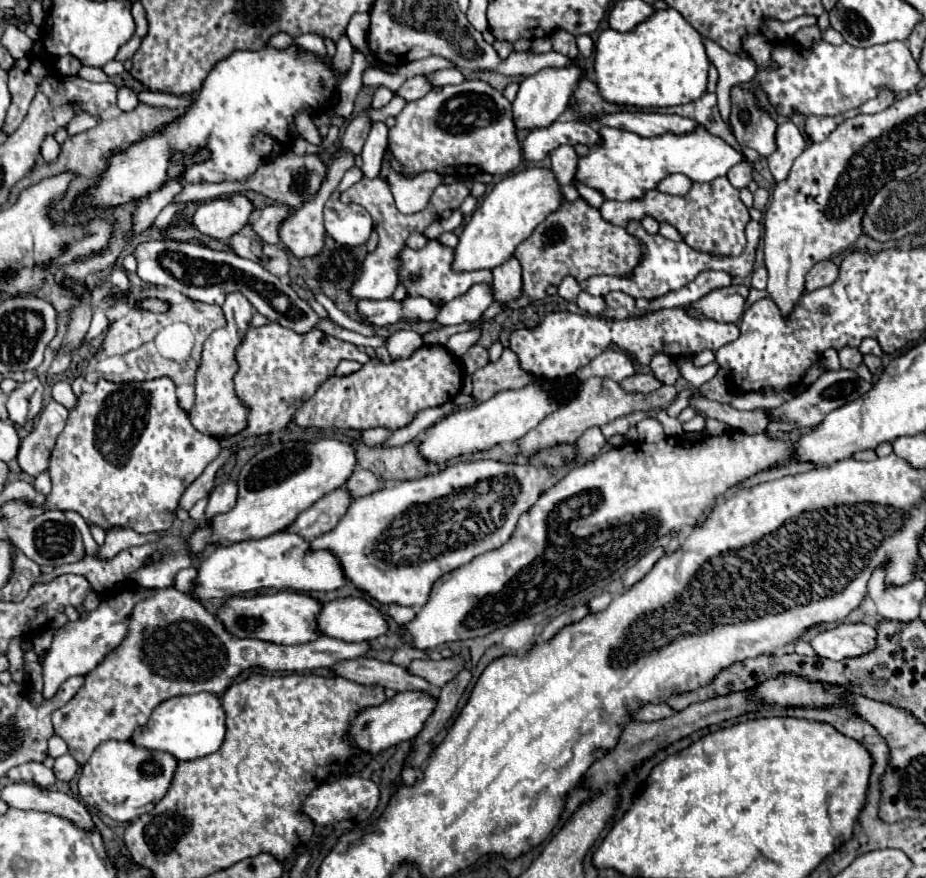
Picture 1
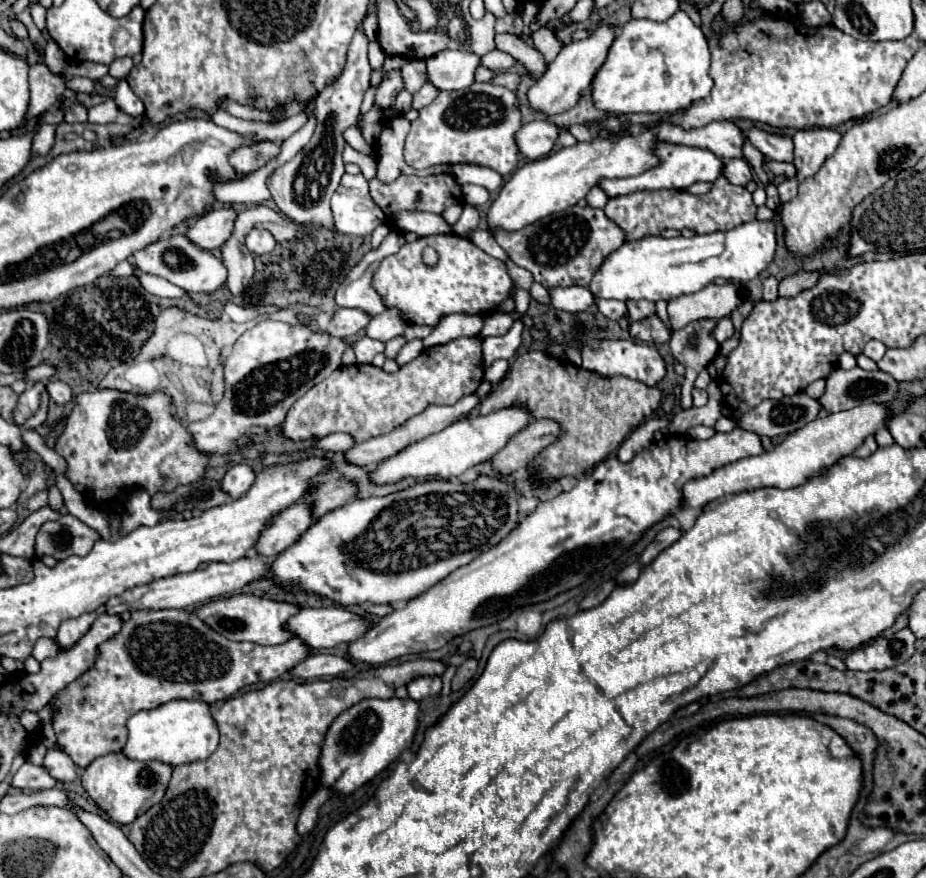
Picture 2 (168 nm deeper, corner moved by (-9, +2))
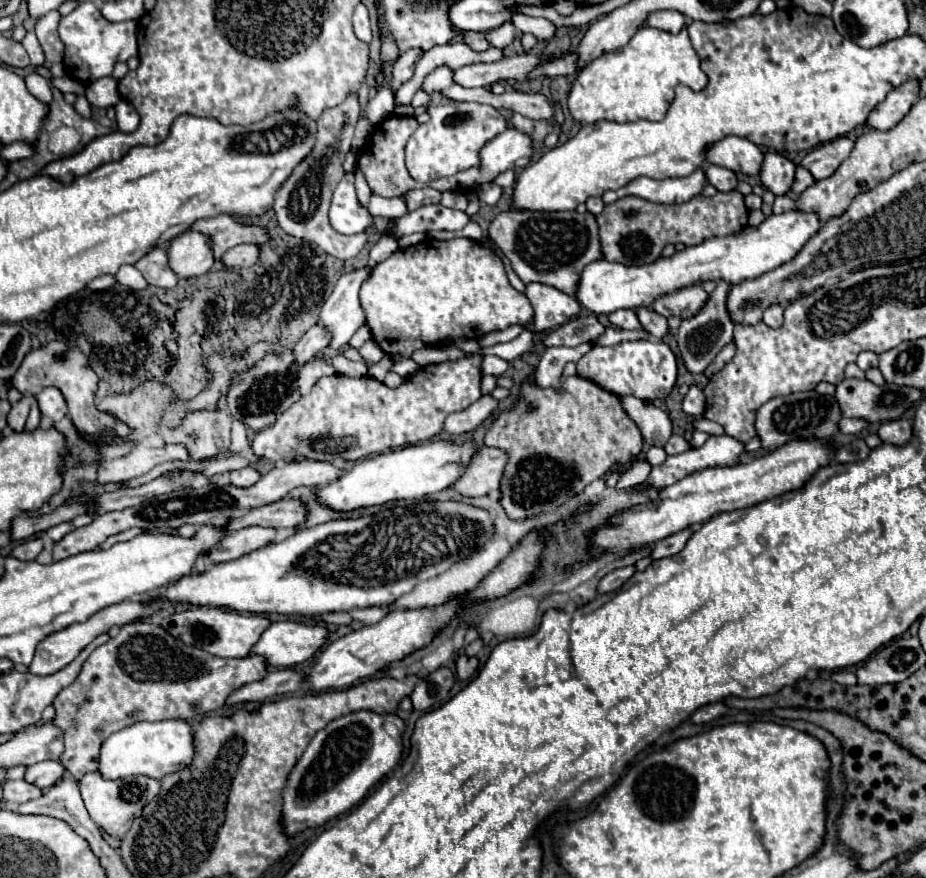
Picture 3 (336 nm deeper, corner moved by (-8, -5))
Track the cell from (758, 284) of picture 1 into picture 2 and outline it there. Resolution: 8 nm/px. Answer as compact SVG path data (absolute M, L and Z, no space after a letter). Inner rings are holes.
M768 277L764 281L764 301L776 301L778 299L778 281L774 277Z

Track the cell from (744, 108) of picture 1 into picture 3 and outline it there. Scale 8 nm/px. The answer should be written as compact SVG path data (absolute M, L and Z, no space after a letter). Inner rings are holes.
M765 152L763 164L761 164L761 182L763 186L767 186L767 190L771 190L773 194L787 194L791 180L795 176L795 164L781 152Z

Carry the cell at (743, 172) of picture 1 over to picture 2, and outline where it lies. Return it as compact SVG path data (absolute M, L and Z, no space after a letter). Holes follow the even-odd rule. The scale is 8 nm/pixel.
M732 159L732 161L724 161L722 167L722 175L732 183L732 185L746 185L752 179L750 173L750 165L744 159Z

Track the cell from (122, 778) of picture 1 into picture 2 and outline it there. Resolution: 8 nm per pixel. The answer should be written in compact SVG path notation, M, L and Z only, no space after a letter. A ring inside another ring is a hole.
M118 751L92 761L82 775L82 787L94 799L94 803L104 813L108 813L112 821L128 825L142 811L146 811L164 797L164 791L168 789L170 783L170 775L172 775L170 765L164 765L160 761L132 761Z

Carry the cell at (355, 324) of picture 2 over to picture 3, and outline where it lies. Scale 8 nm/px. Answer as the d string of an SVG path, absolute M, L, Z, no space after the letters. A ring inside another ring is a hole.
M315 324L293 348L293 356L295 360L299 360L299 364L311 360L313 356L317 356L321 350L325 350L331 342L331 334L321 326Z

